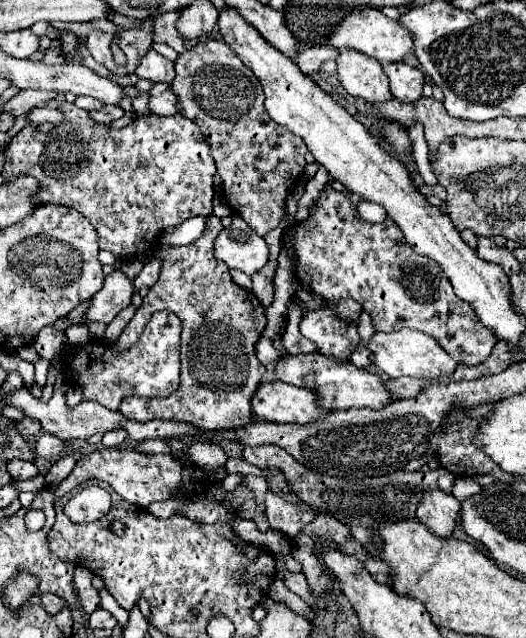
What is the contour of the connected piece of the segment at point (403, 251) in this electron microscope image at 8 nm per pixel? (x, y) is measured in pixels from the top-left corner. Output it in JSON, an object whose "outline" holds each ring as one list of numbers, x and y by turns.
{"outline":[[325,187,311,215,299,223,293,243,297,279,325,301,325,305,313,311,305,307,301,323,303,337,309,337,319,353,339,361,349,360,361,339,357,326,336,315,335,303,355,299,371,315,375,331,397,331,403,327,421,331,431,335,463,365,479,365,491,355,497,343,493,333,483,327,473,307,455,295,441,265,417,255,391,219,385,223,363,221,343,193]]}

